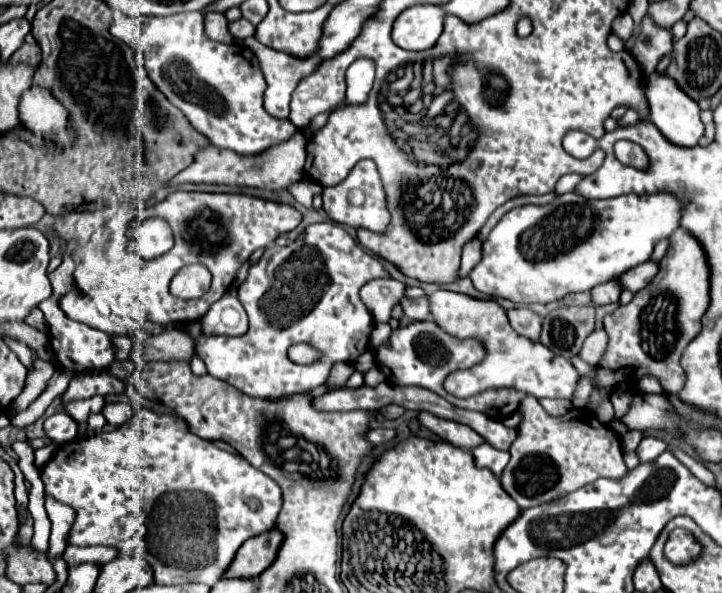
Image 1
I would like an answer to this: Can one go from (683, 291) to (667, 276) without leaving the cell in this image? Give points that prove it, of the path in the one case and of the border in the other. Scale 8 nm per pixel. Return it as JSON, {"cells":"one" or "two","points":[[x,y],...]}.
{"cells":"one","points":[[677,283]]}

